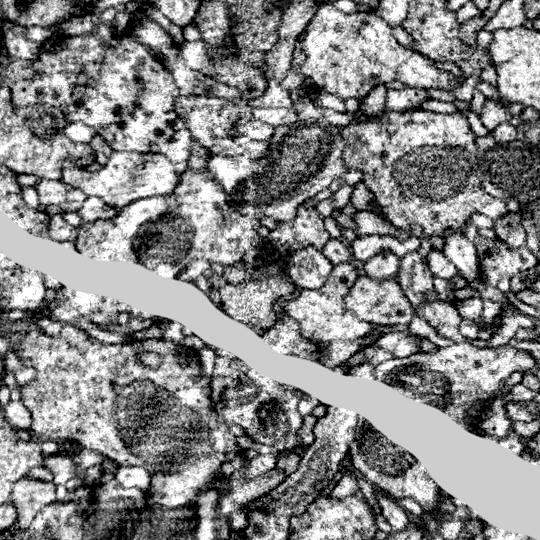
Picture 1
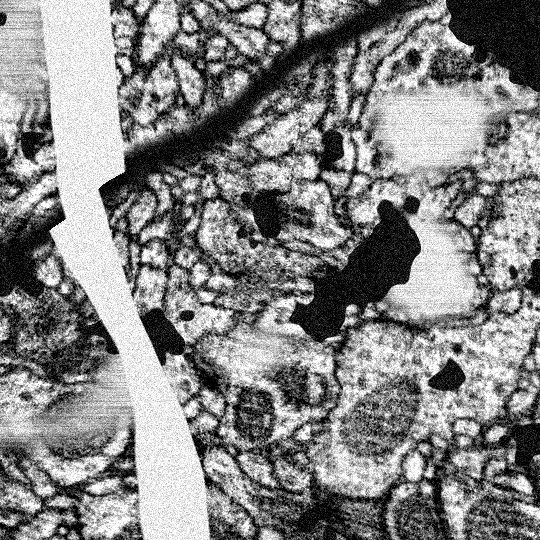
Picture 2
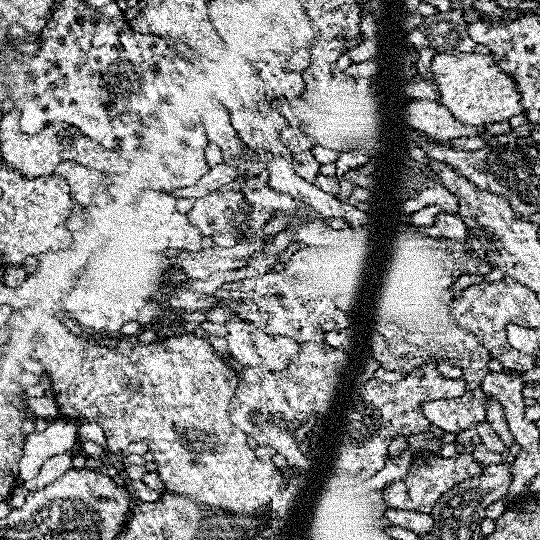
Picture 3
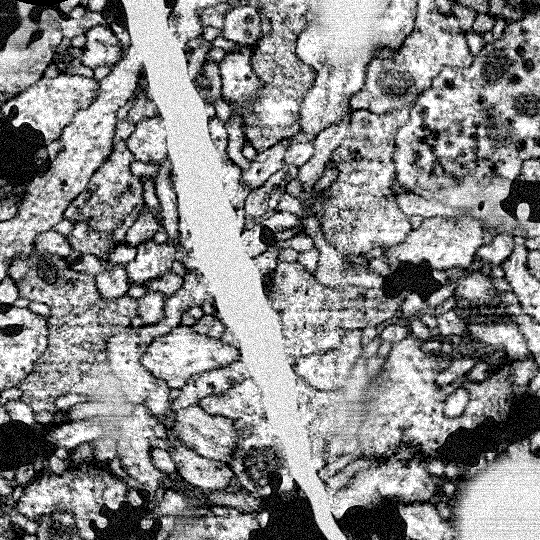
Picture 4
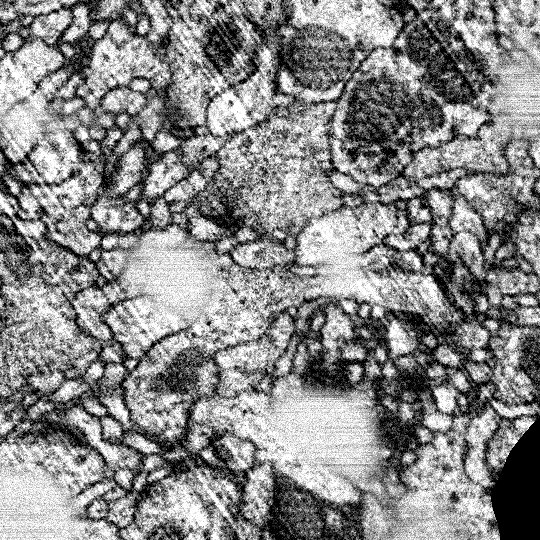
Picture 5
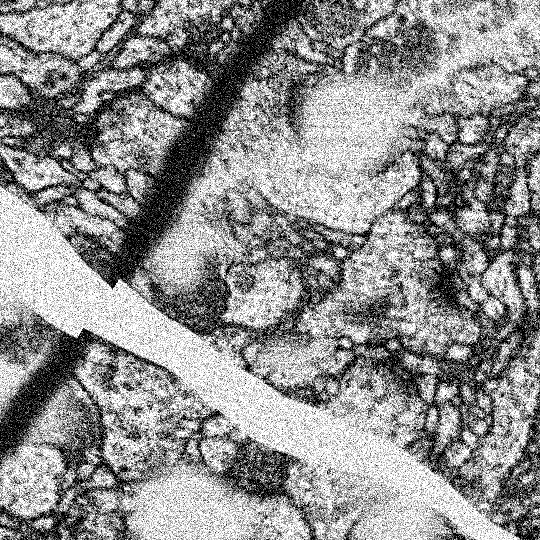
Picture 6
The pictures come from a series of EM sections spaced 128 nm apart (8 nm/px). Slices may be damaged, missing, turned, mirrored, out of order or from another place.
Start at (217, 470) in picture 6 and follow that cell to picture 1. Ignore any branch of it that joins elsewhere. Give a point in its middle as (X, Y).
(260, 394)

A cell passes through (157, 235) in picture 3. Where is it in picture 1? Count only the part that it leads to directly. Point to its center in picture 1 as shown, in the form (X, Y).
(131, 176)

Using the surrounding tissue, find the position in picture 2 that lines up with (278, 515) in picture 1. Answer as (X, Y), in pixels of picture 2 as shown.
(262, 512)

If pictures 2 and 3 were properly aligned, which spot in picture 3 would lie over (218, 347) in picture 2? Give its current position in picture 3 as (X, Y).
(332, 369)

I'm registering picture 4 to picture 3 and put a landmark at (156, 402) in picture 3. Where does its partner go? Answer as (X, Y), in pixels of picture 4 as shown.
(434, 415)

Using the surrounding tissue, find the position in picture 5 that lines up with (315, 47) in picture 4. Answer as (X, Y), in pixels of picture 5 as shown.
(237, 28)

